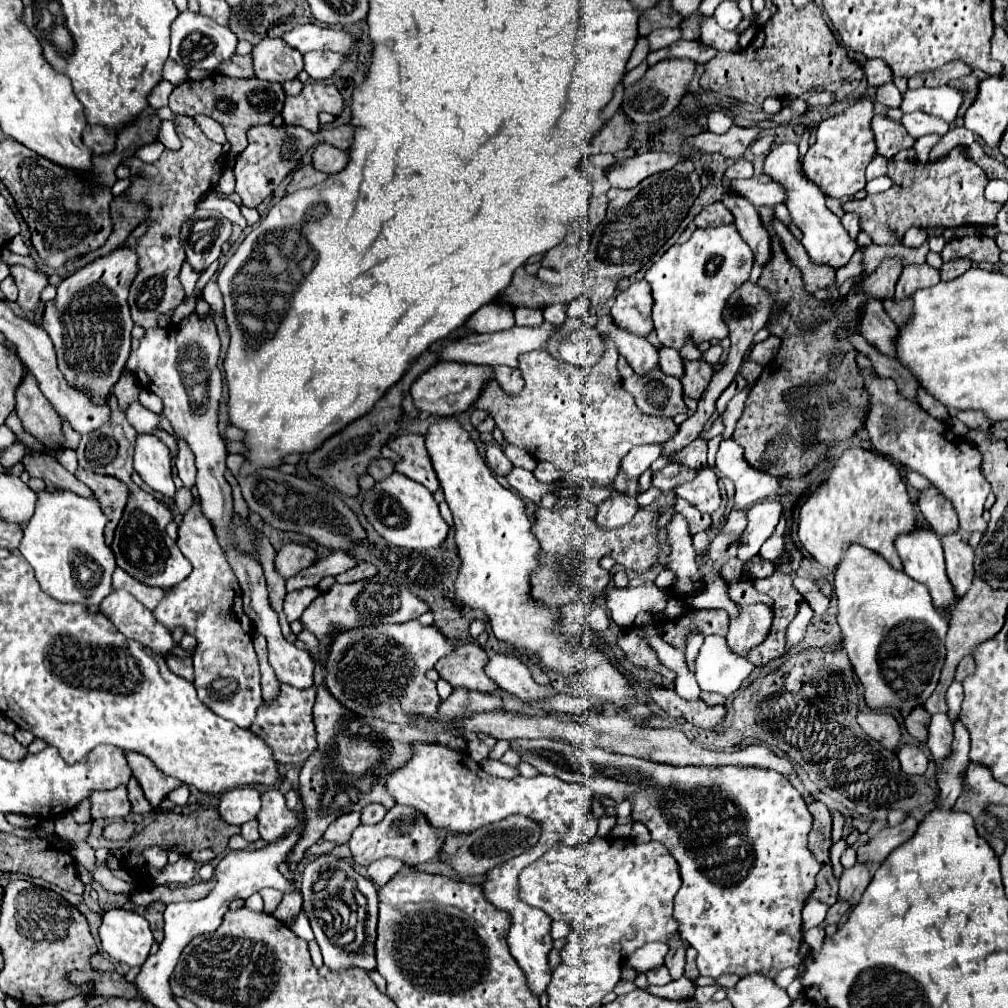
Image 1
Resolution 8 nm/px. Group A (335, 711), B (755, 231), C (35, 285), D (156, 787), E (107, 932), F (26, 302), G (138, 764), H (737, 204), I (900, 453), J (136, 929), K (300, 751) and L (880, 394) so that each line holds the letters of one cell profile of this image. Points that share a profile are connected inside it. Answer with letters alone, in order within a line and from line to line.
A
B H
C F
D G
E J
I L
K

